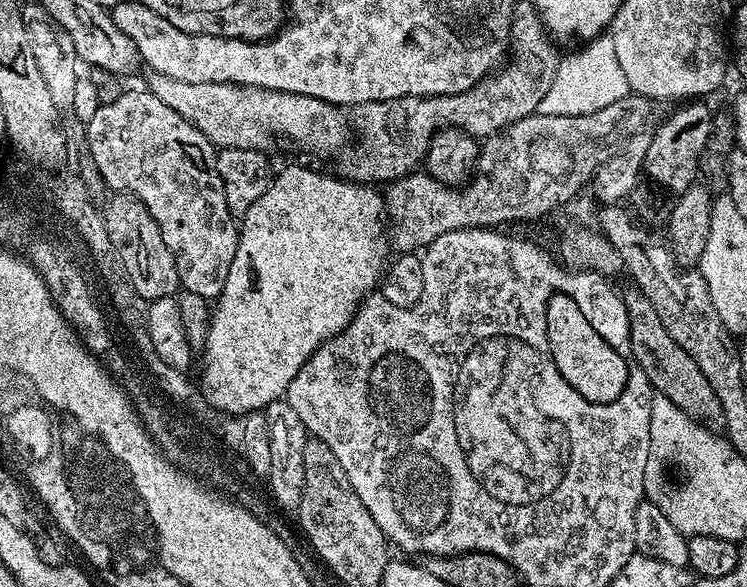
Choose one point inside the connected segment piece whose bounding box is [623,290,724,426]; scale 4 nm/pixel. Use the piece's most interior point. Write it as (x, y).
(673, 374)

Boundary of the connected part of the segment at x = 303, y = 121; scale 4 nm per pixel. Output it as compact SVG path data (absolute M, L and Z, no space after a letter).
M155 74L149 75L147 87L174 114L182 114L186 122L198 126L202 134L217 149L241 148L271 153L280 132L296 148L317 152L320 156L332 156L348 144L350 120L344 117L345 109L306 94L290 94L265 88L245 88L242 84L219 84L218 82L178 82Z

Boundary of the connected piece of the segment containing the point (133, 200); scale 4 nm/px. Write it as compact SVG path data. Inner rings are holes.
M117 192L111 198L113 200L108 205L103 205L102 217L110 243L121 259L134 290L147 302L176 296L180 288L178 266L166 242L162 242L162 234L150 210L146 210L144 203L129 192Z

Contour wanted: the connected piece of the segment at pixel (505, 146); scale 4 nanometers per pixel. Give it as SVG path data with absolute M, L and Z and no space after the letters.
M629 94L622 97L618 102L610 102L610 106L605 106L602 110L594 110L594 114L578 114L577 116L555 116L554 114L533 114L506 126L501 132L495 132L493 136L487 137L480 144L480 156L476 160L474 175L463 186L454 184L443 184L438 182L424 170L413 170L406 176L401 176L399 180L393 180L387 185L388 189L383 189L384 210L386 213L387 223L390 225L390 240L394 245L395 251L400 254L412 254L417 250L423 250L434 242L434 238L442 238L450 230L459 228L490 228L495 229L497 226L508 226L511 220L536 220L539 216L556 208L559 204L564 204L567 200L572 200L580 192L580 187L587 185L592 177L596 175L598 166L606 162L622 145L625 140L629 140L635 132L641 131L645 127L644 119L648 116L649 101L645 97L635 94Z

